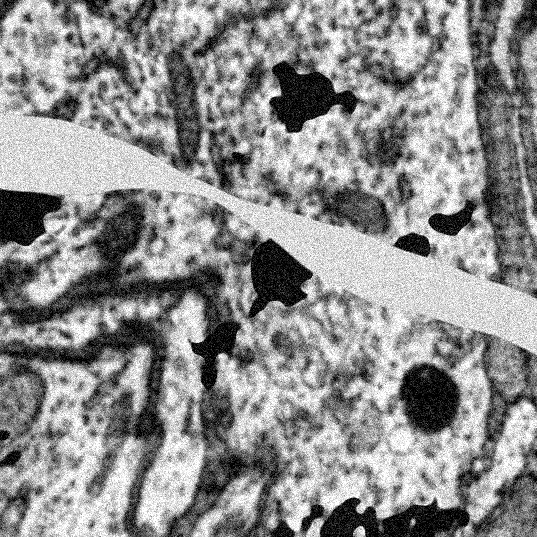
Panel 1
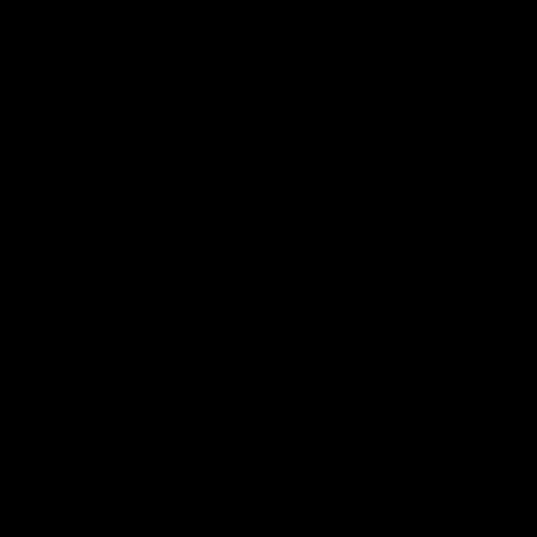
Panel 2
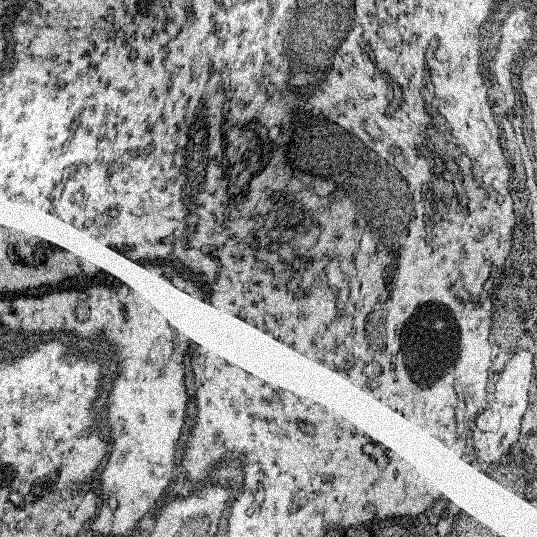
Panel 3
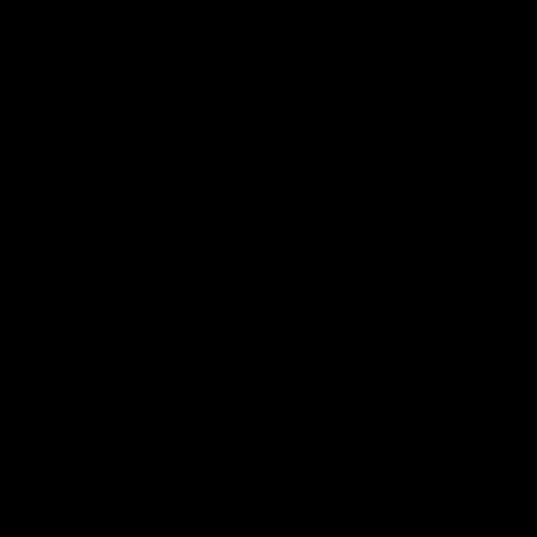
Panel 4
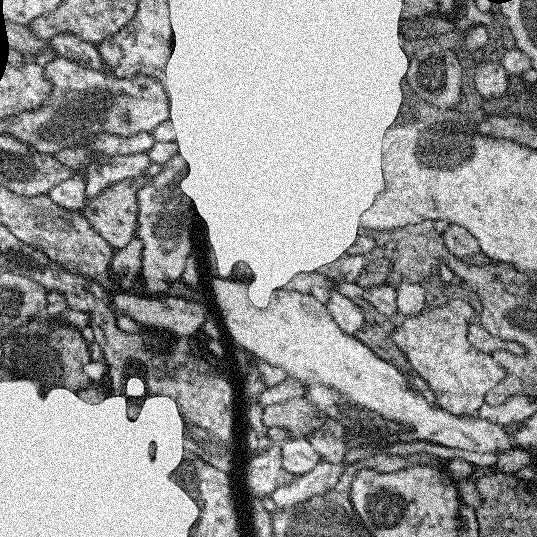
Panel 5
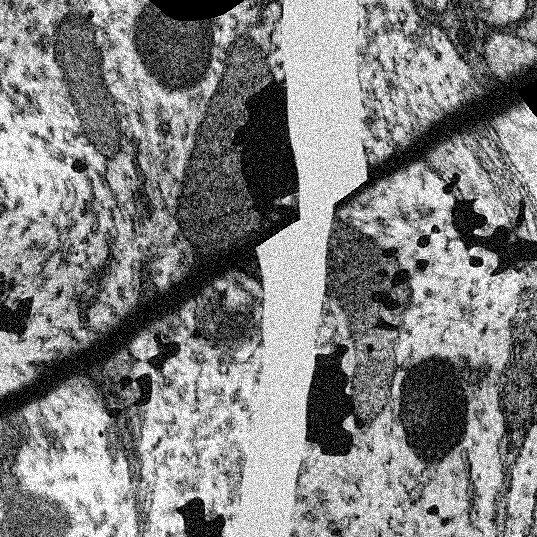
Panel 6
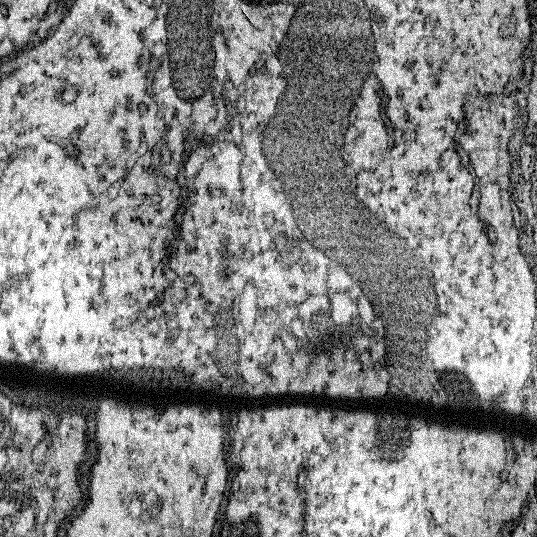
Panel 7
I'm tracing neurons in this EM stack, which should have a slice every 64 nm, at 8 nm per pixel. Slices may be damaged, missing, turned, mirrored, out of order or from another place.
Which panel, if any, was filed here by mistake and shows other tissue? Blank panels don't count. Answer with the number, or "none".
5

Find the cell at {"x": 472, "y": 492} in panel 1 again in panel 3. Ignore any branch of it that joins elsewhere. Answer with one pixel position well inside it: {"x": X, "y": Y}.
{"x": 497, "y": 427}

